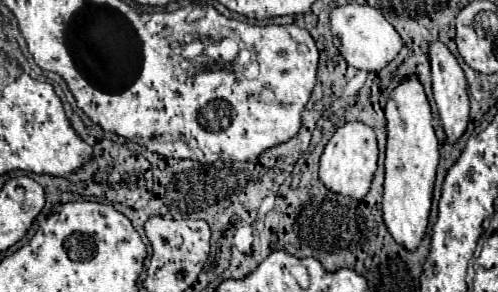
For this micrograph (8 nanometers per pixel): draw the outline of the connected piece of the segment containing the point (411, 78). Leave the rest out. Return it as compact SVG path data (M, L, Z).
M417 74L405 76L391 92L385 106L387 120L387 158L385 158L385 194L383 194L383 220L391 236L415 250L427 230L435 170L439 164L439 142L433 130L433 114L425 88Z

